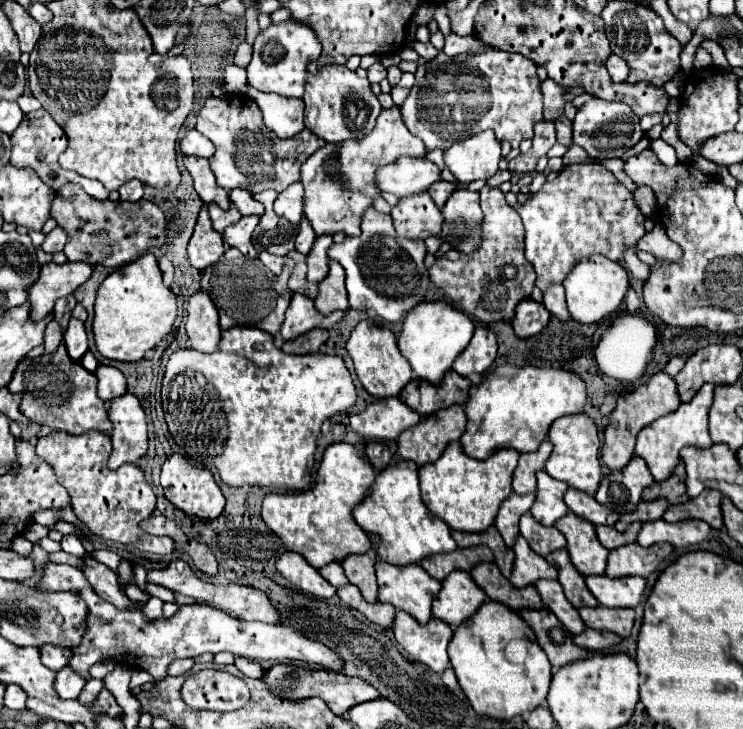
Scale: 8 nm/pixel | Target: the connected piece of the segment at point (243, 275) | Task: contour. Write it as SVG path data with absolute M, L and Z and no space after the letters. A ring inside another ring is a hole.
M227 249L225 255L215 265L205 269L201 279L201 291L209 293L215 305L219 307L221 329L247 325L275 335L281 329L285 311L293 295L287 287L287 279L293 267L295 267L295 261L287 259L287 265L283 265L281 275L275 275L267 267L263 267L259 259L247 259L237 249Z

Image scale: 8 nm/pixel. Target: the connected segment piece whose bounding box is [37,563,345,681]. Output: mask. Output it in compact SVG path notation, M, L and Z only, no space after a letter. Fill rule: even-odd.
M49 563L37 589L71 591L87 603L89 607L87 633L83 637L83 643L77 649L73 649L73 657L69 661L69 667L83 677L89 675L89 667L93 663L121 657L121 663L133 661L133 667L143 669L151 673L155 681L161 681L167 677L167 667L173 659L199 657L203 653L215 655L219 651L229 651L233 655L257 661L263 669L271 669L277 663L291 663L291 661L313 663L333 673L339 673L345 667L345 661L339 657L339 653L331 651L327 645L323 645L317 639L305 637L301 631L295 631L285 625L261 623L261 621L239 621L211 605L183 605L171 619L161 617L153 623L147 623L141 611L119 611L111 603L103 601L91 589L91 583L87 581L87 577L83 577L83 571L71 565Z

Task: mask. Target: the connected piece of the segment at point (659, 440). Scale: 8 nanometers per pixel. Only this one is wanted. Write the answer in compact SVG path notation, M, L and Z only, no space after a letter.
M705 383L691 401L681 403L677 411L673 411L665 417L659 417L657 421L649 423L643 431L639 431L635 455L645 459L645 463L649 467L649 471L653 473L655 481L663 481L673 473L675 465L679 463L679 451L683 447L687 447L687 445L711 447L713 445L713 441L709 437L709 431L707 431L707 413L709 413L709 407L713 403L713 389L715 389L715 385Z

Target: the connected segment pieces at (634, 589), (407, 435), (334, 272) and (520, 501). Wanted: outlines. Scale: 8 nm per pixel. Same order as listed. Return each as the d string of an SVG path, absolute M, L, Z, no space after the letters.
M607 575L585 577L589 591L605 607L635 607L645 591L643 577L611 579Z
M461 405L441 409L431 417L425 417L419 425L403 431L397 439L399 455L411 459L417 465L437 461L449 441L459 439L465 431L465 411Z
M335 261L329 263L329 273L319 283L319 295L315 297L315 309L323 315L329 315L333 311L347 311L347 291L345 291L345 273L343 267Z
M511 493L501 503L495 525L497 525L497 529L499 529L499 533L501 533L507 547L513 547L515 537L519 535L519 519L521 519L523 513L527 513L531 509L533 501L535 501L535 493L527 493L527 495Z

